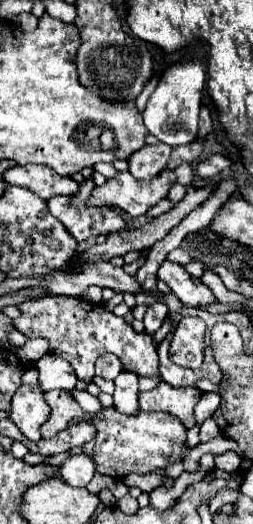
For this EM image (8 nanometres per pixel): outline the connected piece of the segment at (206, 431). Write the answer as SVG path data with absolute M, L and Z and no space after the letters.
M208 417L208 419L202 423L202 427L200 427L200 441L206 443L206 441L214 439L218 433L220 433L220 429L218 429L216 421L214 421L212 417Z

